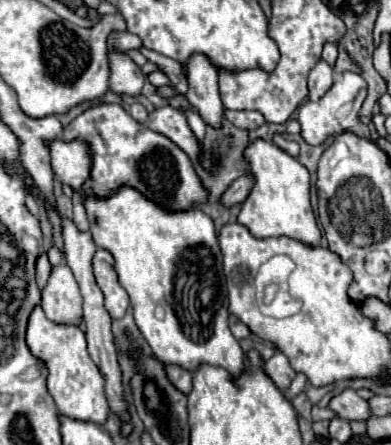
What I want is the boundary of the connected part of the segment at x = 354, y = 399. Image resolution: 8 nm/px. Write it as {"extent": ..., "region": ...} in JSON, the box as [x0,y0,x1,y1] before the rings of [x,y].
{"extent":[329,389,371,421],"region":[[[345,389],[341,395],[333,397],[329,409],[347,421],[367,421],[371,417],[371,407],[353,389]]]}

